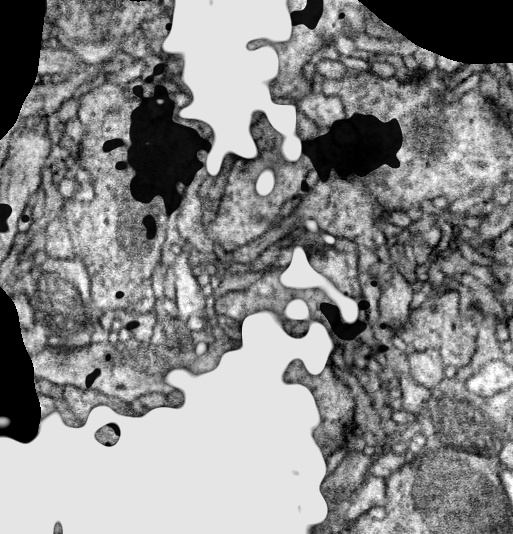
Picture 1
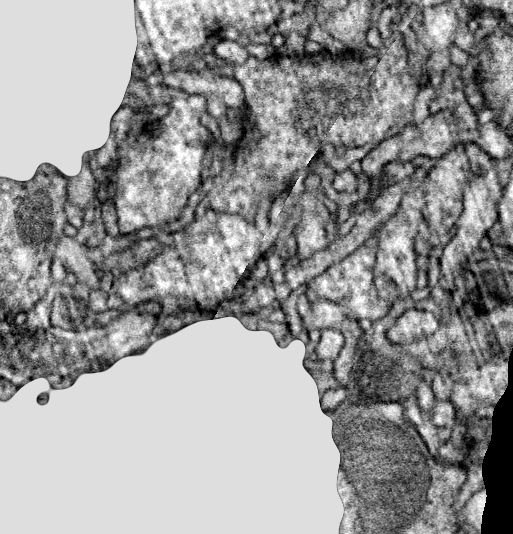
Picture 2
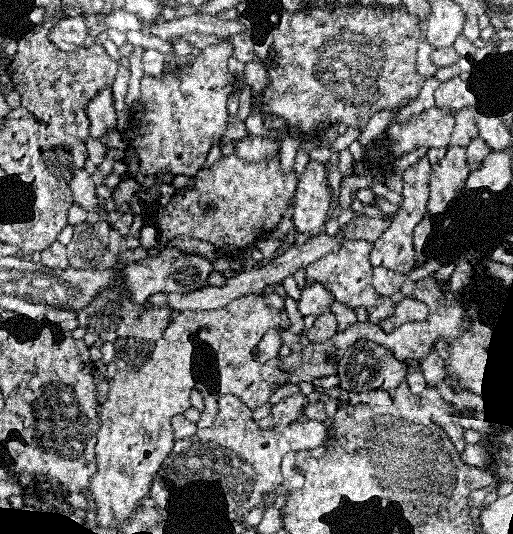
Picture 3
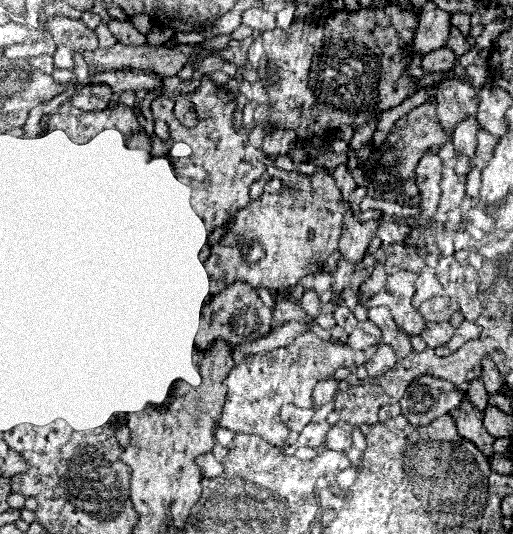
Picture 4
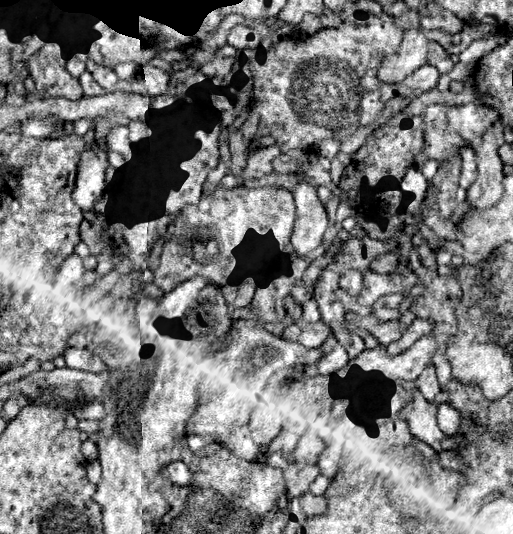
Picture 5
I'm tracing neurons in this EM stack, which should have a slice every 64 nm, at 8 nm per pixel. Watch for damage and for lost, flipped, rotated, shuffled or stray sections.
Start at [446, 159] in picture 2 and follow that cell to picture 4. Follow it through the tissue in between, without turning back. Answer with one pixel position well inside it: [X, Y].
[453, 191]

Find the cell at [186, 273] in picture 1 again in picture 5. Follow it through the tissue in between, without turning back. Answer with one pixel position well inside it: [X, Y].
[71, 269]

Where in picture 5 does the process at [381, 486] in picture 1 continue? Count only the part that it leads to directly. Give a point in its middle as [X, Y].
[229, 511]

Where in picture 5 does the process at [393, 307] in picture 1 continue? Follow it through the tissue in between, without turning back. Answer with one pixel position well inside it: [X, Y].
[311, 217]

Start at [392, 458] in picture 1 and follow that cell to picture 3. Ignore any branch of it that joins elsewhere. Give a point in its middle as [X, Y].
[315, 411]

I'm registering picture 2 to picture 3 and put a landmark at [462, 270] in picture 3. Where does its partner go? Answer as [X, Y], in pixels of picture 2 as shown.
[464, 277]

